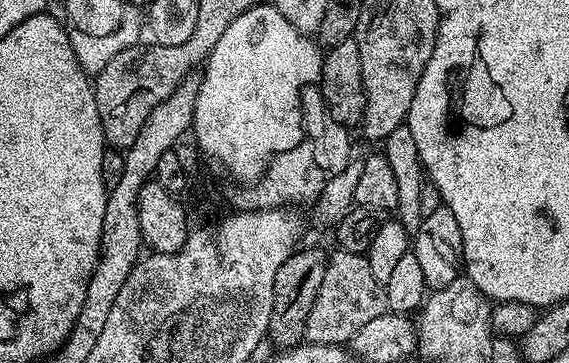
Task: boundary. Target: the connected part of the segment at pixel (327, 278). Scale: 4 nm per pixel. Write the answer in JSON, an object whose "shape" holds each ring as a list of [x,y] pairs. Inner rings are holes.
{"shape":[[[340,247],[328,254],[323,283],[319,283],[311,315],[307,315],[305,341],[310,345],[340,345],[352,342],[355,331],[360,331],[371,319],[387,312],[385,286],[375,279],[371,263],[364,253],[352,253]]]}

